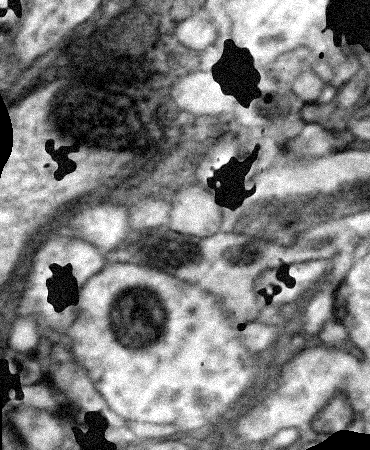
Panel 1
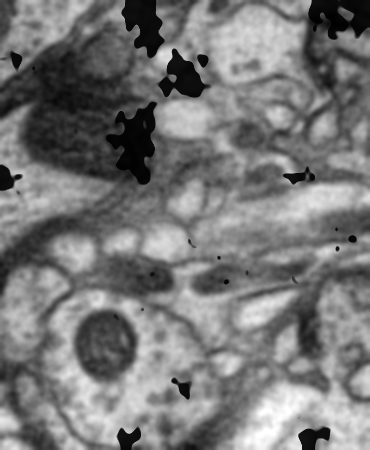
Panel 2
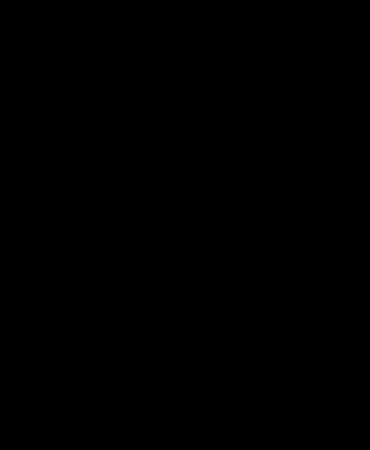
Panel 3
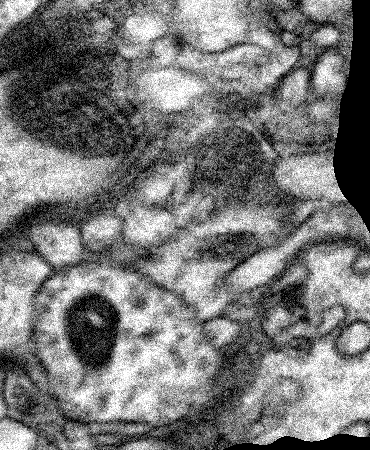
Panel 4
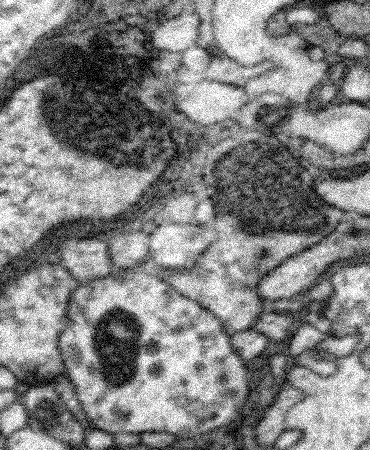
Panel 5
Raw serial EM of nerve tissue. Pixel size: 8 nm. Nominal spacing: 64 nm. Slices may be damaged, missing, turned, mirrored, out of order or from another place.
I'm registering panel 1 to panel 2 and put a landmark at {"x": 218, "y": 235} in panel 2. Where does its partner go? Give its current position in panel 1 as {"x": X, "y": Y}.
{"x": 249, "y": 207}

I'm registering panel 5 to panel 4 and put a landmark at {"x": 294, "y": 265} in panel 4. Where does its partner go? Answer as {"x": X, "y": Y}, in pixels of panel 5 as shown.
{"x": 319, "y": 279}

